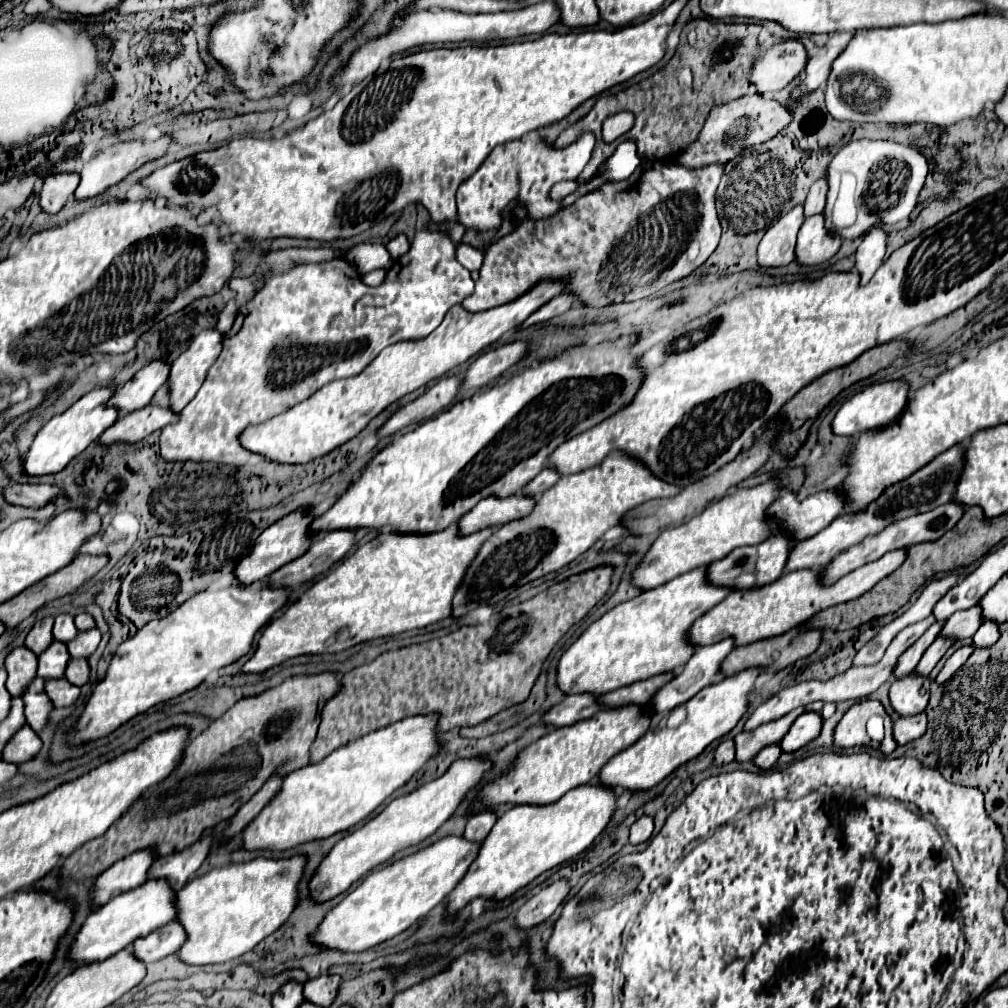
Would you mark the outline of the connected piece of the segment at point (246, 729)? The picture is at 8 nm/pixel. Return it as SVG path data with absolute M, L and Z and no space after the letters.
M332 672L314 674L314 676L296 676L272 690L266 690L254 698L242 698L228 712L216 718L200 736L196 736L184 750L180 766L160 784L148 788L136 802L136 820L120 820L112 824L104 836L96 838L96 856L86 854L84 848L78 848L72 856L62 862L60 876L70 880L88 880L104 872L116 860L138 852L138 850L154 850L156 856L168 856L176 850L184 850L184 846L192 846L204 834L204 830L218 826L222 820L232 818L238 808L248 802L272 774L288 776L288 772L300 770L310 762L310 744L316 738L316 730L320 724L320 708L340 690L338 678Z

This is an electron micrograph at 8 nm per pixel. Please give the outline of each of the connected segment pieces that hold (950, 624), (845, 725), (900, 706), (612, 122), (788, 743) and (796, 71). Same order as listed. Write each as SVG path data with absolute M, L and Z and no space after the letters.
M972 606L968 610L960 610L960 612L952 614L946 620L946 626L942 628L940 636L954 636L958 640L972 638L982 622L984 622L984 618L980 612L980 606Z
M860 700L860 702L856 702L836 726L834 746L852 748L852 746L870 744L870 738L866 734L866 722L872 714L888 718L884 706L878 700Z
M916 672L896 678L890 686L890 704L900 716L920 714L930 698L930 678Z
M618 112L602 122L602 140L614 142L618 136L630 132L634 126L634 114L632 112Z
M804 712L802 716L796 718L788 734L782 738L780 742L782 752L794 752L802 748L820 734L820 728L822 728L822 716L816 712Z
M798 40L780 42L764 50L750 72L750 84L760 96L768 96L788 86L806 68L806 50Z

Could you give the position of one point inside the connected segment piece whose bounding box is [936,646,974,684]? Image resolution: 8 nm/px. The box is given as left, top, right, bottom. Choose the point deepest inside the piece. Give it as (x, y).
(963, 653)

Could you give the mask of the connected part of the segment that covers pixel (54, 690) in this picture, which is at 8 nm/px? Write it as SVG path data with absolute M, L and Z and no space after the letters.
M56 678L56 680L46 680L44 684L44 690L50 698L50 702L58 708L58 706L70 706L78 694L80 694L80 688L70 684L66 678Z

